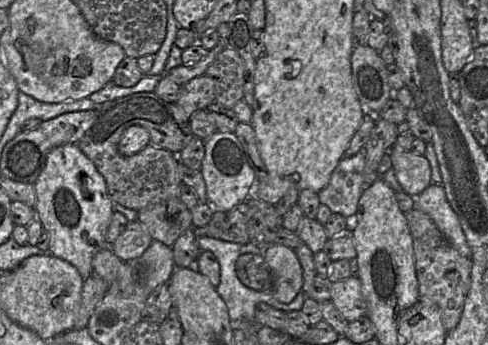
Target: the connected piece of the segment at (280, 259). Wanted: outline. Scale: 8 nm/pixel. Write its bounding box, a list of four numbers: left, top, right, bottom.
[263,243,303,303]

